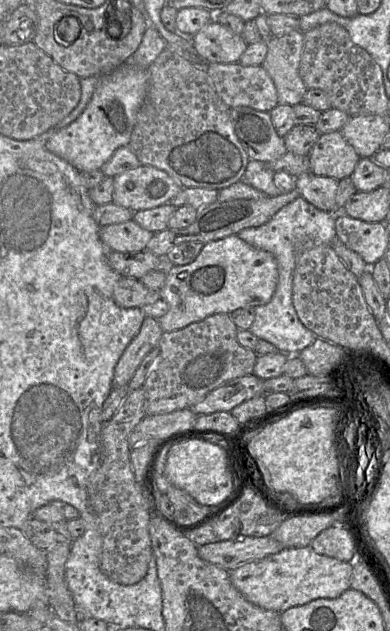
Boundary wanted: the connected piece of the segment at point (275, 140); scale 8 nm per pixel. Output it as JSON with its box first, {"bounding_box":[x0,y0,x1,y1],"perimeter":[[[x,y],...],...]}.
{"bounding_box":[231,107,287,162],"perimeter":[[[249,107],[231,108],[231,119],[250,159],[271,162],[287,152],[284,138],[277,134],[269,112]]]}

